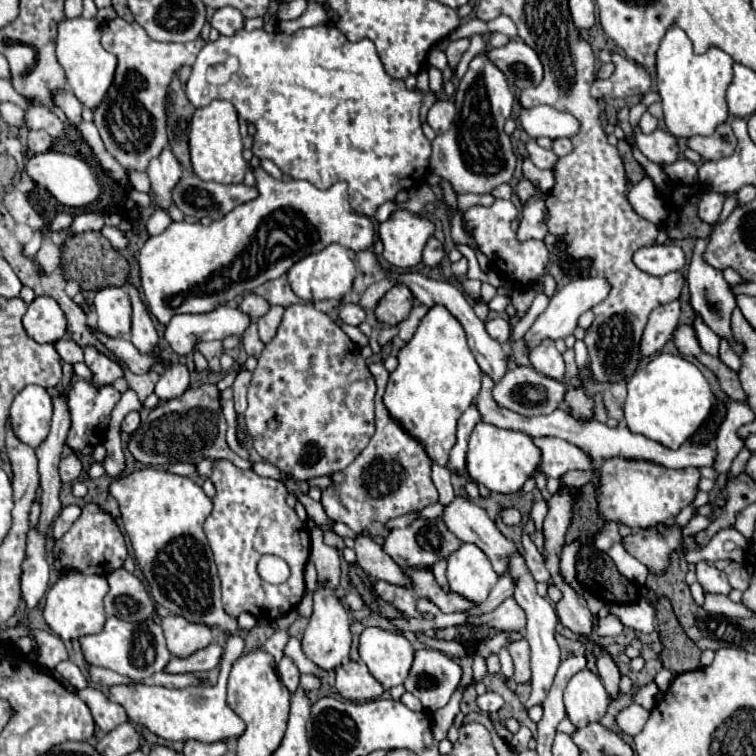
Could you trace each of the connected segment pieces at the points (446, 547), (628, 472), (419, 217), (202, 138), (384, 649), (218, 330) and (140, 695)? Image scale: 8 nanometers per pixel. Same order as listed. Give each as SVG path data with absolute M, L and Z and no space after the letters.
M421 518L409 526L405 526L405 528L389 530L389 534L385 536L385 542L383 542L383 550L401 568L407 568L407 566L431 568L439 556L447 558L457 548L459 548L459 540L445 528L443 520L421 520Z
M607 458L599 466L597 484L597 514L605 522L625 524L629 528L653 528L669 518L675 518L689 506L697 494L699 472L697 468L671 470L649 460Z
M399 208L379 226L379 238L385 246L383 258L397 268L413 268L421 262L423 246L431 234L433 222L425 214Z
M213 100L211 104L195 110L189 130L189 150L191 150L193 172L201 180L213 180L221 184L243 182L247 162L243 158L243 142L241 142L237 112L233 104L229 104L227 100Z
M367 628L359 638L359 654L373 678L389 690L405 682L415 652L403 634Z
M221 306L207 314L181 314L165 328L165 340L179 356L189 356L199 340L223 340L227 336L243 336L251 316L235 306Z
M221 674L215 686L187 686L187 688L163 688L147 684L117 684L109 688L107 698L121 704L133 724L149 728L153 734L177 742L177 740L235 740L243 730L245 722L225 702L227 674Z

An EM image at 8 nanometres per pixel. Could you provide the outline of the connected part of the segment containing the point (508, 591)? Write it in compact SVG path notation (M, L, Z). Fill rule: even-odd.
M501 576L497 580L497 586L491 590L489 598L481 606L477 606L475 610L471 610L471 614L481 614L481 612L487 612L487 610L497 608L505 598L511 598L513 596L513 590L515 590L515 578Z

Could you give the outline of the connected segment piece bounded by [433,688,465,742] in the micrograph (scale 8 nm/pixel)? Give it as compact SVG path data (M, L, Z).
M457 688L457 690L453 692L449 704L433 712L433 736L435 736L437 742L441 742L441 740L447 738L447 730L451 728L453 718L455 718L457 712L459 712L459 704L461 704L461 700L463 700L463 692L465 692L465 688Z

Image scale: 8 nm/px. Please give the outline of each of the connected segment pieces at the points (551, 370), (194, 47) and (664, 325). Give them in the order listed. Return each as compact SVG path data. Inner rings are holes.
M545 340L541 346L533 348L529 352L529 360L533 368L553 380L563 380L565 378L565 362L561 352L555 348L553 340Z
M119 16L105 22L101 32L101 46L117 56L117 72L107 98L95 110L95 126L107 152L123 168L145 170L149 162L169 144L165 114L167 88L181 66L191 66L195 62L197 52L205 46L205 40L197 38L185 44L157 42L147 36L143 26L137 22L125 22Z
M673 300L669 304L661 304L651 312L649 322L647 322L641 342L639 342L639 352L643 358L657 354L669 342L673 330L679 324L679 314L681 314L679 300Z

